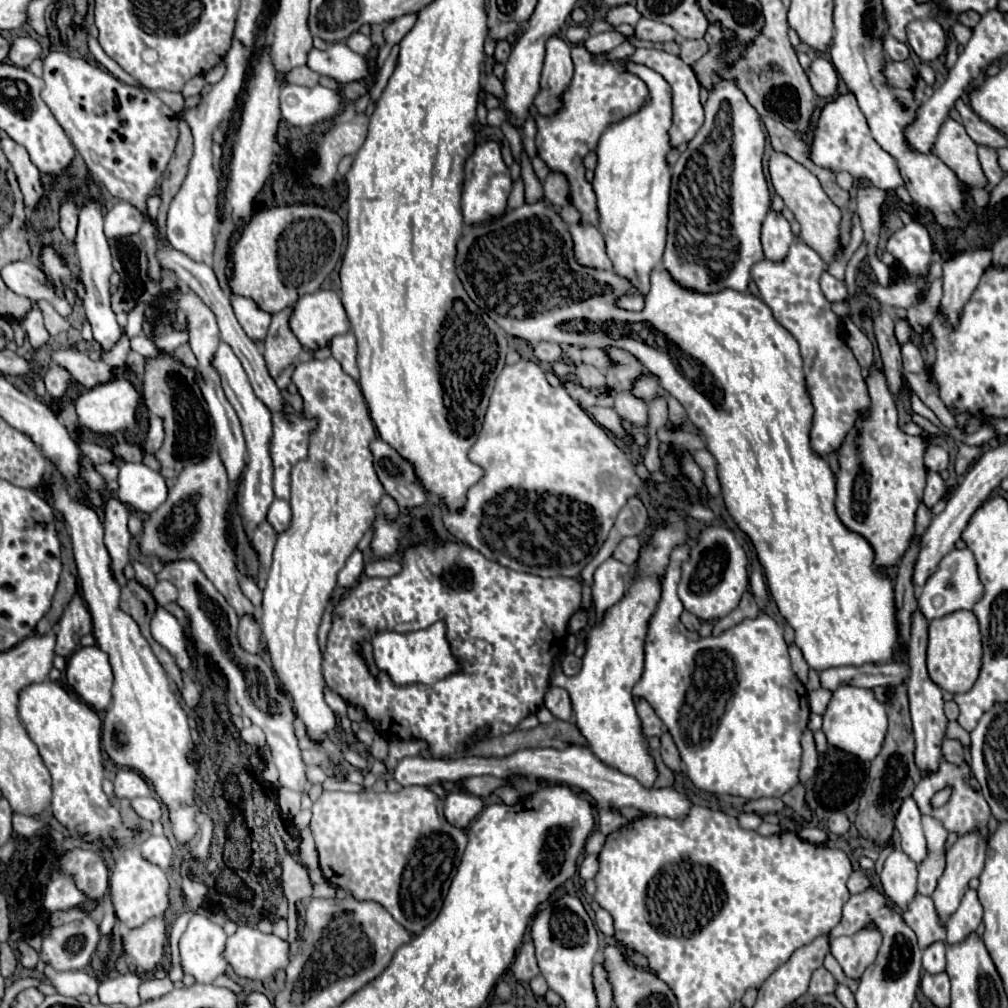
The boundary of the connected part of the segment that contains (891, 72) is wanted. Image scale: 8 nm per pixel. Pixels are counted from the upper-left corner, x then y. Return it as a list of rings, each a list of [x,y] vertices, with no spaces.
[[[885,56],[883,78],[885,78],[887,86],[891,86],[891,88],[913,88],[913,72],[915,72],[915,64],[911,58],[895,62],[889,56]]]

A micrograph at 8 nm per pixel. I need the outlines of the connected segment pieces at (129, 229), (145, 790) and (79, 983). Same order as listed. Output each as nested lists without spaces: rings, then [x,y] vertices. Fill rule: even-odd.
[[[117,202],[105,214],[105,236],[119,238],[119,236],[137,234],[147,218],[149,218],[149,212],[143,212],[129,202]]]
[[[121,768],[115,776],[115,796],[117,798],[137,798],[137,796],[151,796],[151,786],[133,770]]]
[[[79,970],[79,972],[45,972],[45,976],[51,980],[53,988],[61,996],[79,996],[79,994],[97,994],[97,980],[93,980],[91,974]]]

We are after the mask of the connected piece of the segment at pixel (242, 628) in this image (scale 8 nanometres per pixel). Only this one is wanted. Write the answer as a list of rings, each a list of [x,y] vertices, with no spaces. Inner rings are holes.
[[[241,618],[237,628],[237,640],[241,648],[249,654],[257,654],[257,638],[261,636],[259,622],[253,622],[253,618]]]

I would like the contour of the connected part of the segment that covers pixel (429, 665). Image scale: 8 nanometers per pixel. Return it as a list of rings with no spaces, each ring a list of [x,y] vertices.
[[[437,622],[429,626],[427,630],[419,632],[409,632],[409,634],[399,634],[399,632],[379,632],[373,636],[373,654],[375,654],[375,664],[379,670],[389,672],[391,680],[399,686],[403,684],[433,684],[453,672],[459,670],[457,658],[453,658],[449,650],[449,642],[445,638],[445,626],[443,622]]]

